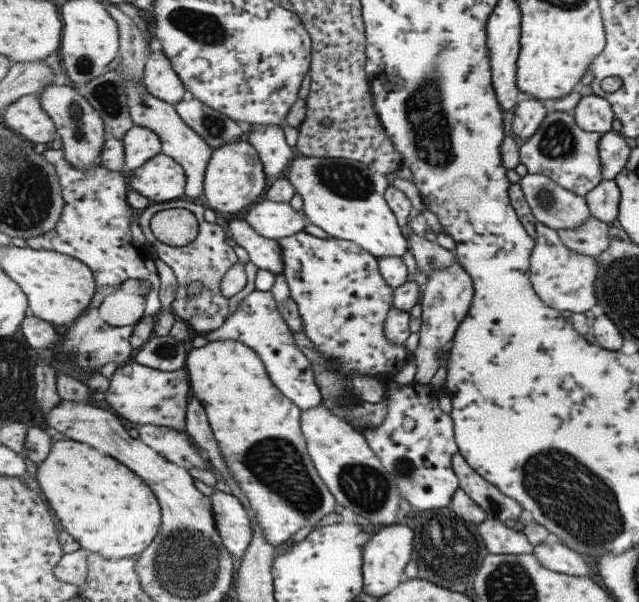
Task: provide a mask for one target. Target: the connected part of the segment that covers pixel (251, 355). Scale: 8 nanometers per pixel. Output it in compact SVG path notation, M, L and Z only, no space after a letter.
M232 339L210 342L210 344L202 346L202 348L194 348L194 350L188 354L186 366L188 366L188 372L190 372L190 382L192 382L192 388L194 388L194 396L198 396L198 400L204 404L204 408L206 408L206 412L208 412L208 418L210 418L210 424L212 424L211 427L212 430L214 430L213 433L221 446L221 453L224 455L230 470L239 480L240 486L249 496L252 508L255 510L255 515L257 516L257 521L259 522L259 525L264 527L267 539L275 547L292 541L293 536L299 530L302 530L302 528L306 528L306 526L313 526L313 528L316 528L316 526L320 524L322 518L326 518L328 514L332 514L332 512L336 510L336 504L338 504L337 497L334 496L334 493L328 488L325 480L320 476L320 473L310 456L305 433L301 427L301 408L297 404L294 404L293 400L284 396L277 386L274 385L264 361L253 348L250 348L250 345Z

